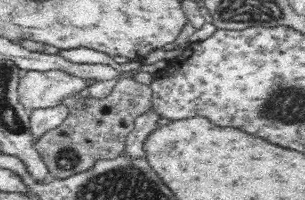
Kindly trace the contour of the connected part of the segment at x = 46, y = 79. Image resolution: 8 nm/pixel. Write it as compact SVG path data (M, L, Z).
M53 69L47 72L29 71L20 79L19 95L27 108L33 110L60 106L63 97L87 88L87 81L71 72Z

